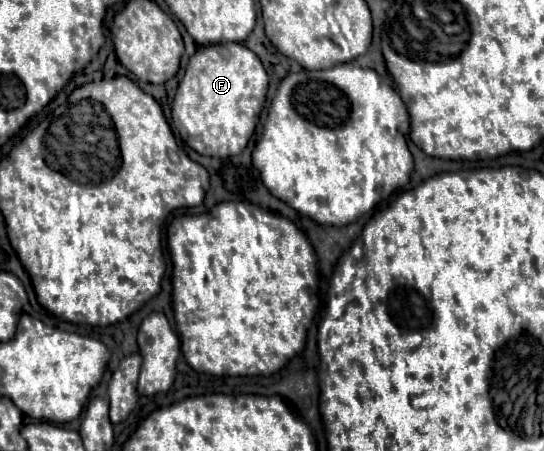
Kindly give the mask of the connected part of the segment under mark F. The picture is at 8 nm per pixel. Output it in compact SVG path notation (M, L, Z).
M223 42L223 44L209 44L201 46L187 64L185 78L181 80L173 106L171 106L171 118L173 126L177 128L179 136L187 142L189 148L203 156L215 156L215 158L227 158L233 154L239 154L245 150L249 138L255 132L255 126L259 122L261 110L265 106L269 88L269 74L265 72L259 56L249 50L241 42Z

